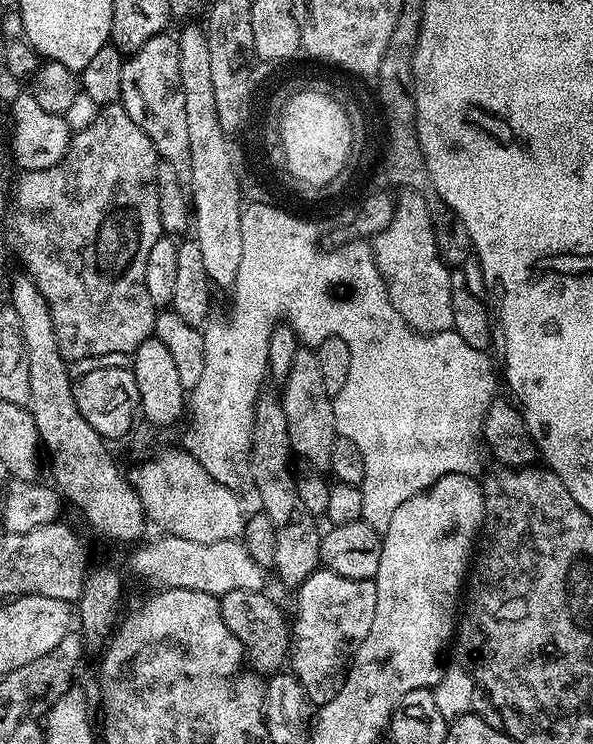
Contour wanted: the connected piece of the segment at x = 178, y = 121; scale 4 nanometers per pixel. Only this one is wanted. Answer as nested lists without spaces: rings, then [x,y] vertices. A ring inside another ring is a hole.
[[[168,34],[150,38],[124,60],[122,66],[122,82],[120,83],[119,103],[124,105],[126,114],[134,118],[134,122],[150,138],[157,153],[164,156],[183,157],[188,150],[186,134],[186,106],[184,91],[180,89],[180,48],[175,39]]]

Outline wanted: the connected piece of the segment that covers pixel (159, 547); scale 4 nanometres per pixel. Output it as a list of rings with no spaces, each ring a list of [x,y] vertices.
[[[160,534],[149,544],[141,543],[129,558],[132,572],[148,584],[160,584],[161,589],[181,588],[182,590],[202,590],[202,594],[214,597],[230,594],[230,590],[265,591],[265,565],[260,564],[240,540],[226,542],[190,542],[190,538],[178,538]]]

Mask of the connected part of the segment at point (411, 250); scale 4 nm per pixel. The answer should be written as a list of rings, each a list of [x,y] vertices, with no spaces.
[[[404,190],[399,194],[396,202],[394,200],[392,220],[371,241],[372,261],[384,280],[388,300],[407,327],[421,334],[449,331],[454,307],[449,265],[436,251],[436,232],[428,217],[428,208],[419,196],[421,193]]]

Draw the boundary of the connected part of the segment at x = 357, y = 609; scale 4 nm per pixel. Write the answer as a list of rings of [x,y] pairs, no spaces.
[[[321,567],[300,583],[295,596],[296,617],[293,615],[290,620],[290,671],[306,690],[309,705],[319,706],[338,694],[356,647],[370,634],[376,582],[342,578],[342,574]]]

